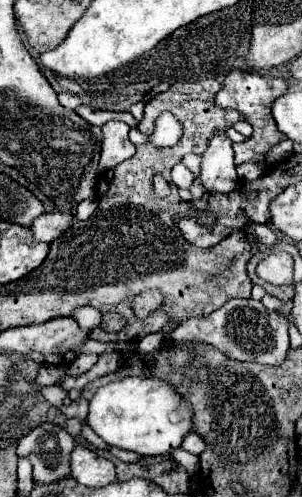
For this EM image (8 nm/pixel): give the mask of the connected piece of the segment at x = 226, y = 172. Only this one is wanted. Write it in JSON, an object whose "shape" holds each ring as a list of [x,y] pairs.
{"shape":[[[218,132],[210,140],[206,152],[202,154],[198,180],[208,194],[232,192],[240,184],[240,178],[234,166],[232,142],[224,136],[224,132]]]}

